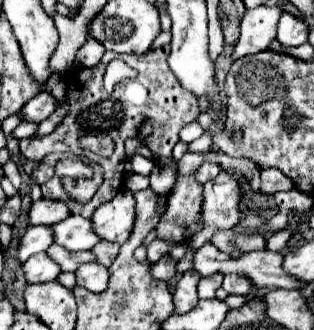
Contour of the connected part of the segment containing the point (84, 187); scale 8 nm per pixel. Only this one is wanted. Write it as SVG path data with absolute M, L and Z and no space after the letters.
M90 163L90 166L94 172L96 172L92 179L63 178L61 180L64 188L68 190L70 198L74 198L74 200L80 202L80 204L88 202L88 200L96 194L96 190L100 188L100 184L102 184L102 168L96 163Z

